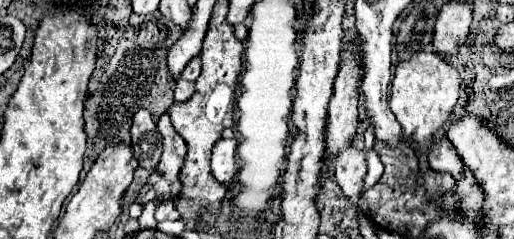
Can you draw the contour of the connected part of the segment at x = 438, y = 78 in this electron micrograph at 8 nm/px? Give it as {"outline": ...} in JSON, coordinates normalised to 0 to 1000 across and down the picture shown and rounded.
{"outline":[[[815,209],[800,226],[796,251],[776,259],[761,343],[757,452],[784,527],[784,561],[804,577],[811,603],[835,603],[850,544],[862,536],[862,519],[874,502],[881,444],[893,410],[893,360],[893,301],[866,234],[850,218]]]}

